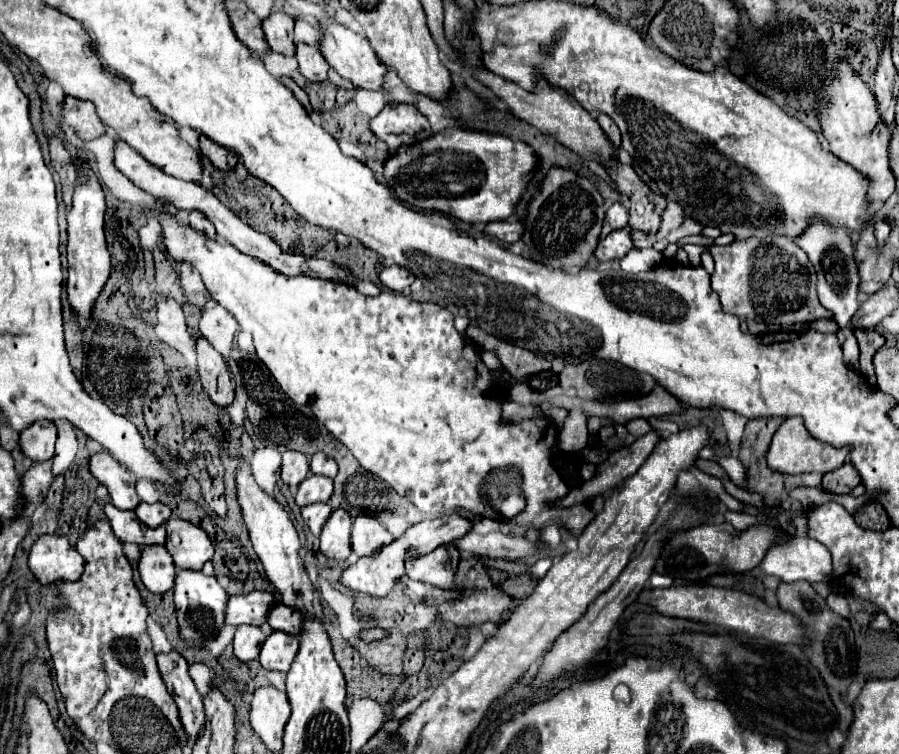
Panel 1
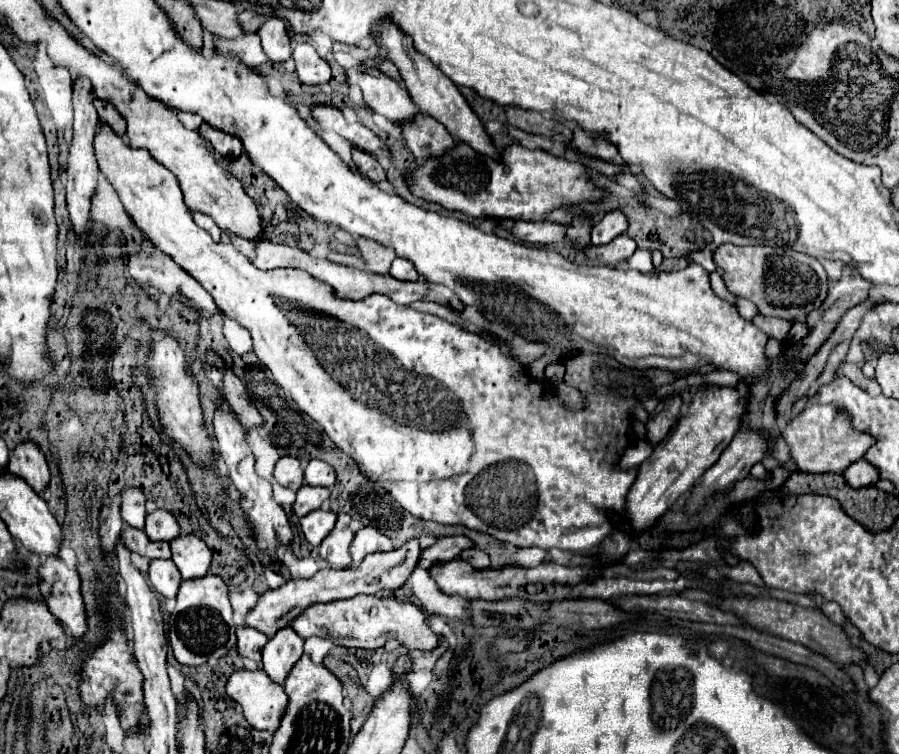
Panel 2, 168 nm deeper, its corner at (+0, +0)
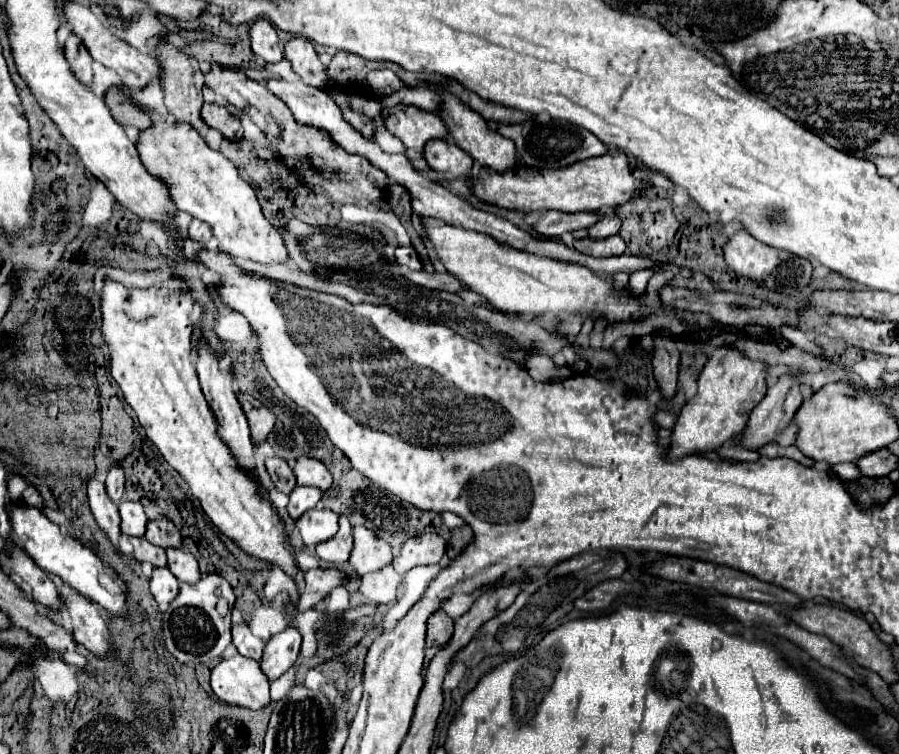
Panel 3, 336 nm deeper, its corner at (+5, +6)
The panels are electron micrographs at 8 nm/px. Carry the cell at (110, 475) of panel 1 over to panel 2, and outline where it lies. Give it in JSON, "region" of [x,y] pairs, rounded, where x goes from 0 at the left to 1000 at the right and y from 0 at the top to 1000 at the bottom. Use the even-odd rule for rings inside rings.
{"region":[[[154,647],[136,650],[136,690],[147,700],[160,700],[160,655]]]}

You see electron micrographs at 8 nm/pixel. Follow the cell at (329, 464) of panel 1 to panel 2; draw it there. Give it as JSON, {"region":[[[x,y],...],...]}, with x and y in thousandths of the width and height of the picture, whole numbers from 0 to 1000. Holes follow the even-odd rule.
{"region":[[[345,610],[338,623],[338,637],[347,645],[363,645],[369,647],[374,639],[372,621],[358,610]]]}

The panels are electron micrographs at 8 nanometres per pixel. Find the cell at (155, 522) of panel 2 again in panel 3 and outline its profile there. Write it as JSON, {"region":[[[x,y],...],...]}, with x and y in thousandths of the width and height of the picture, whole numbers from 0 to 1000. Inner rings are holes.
{"region":[[[188,687],[166,690],[166,692],[164,692],[161,714],[164,714],[168,721],[179,724],[179,727],[186,727],[186,724],[199,727],[199,724],[201,724],[201,708],[199,708],[199,703],[195,700],[195,695],[192,695]]]}

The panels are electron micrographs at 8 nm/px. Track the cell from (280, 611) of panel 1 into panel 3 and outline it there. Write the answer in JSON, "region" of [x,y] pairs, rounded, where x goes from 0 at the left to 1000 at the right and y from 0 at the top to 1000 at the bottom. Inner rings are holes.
{"region":[[[486,809],[475,822],[475,857],[495,857],[504,841],[504,822]]]}

